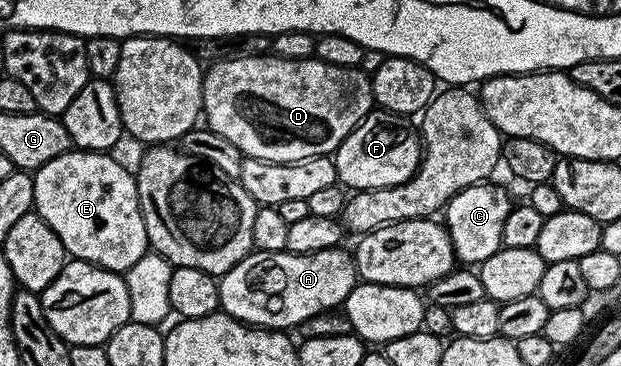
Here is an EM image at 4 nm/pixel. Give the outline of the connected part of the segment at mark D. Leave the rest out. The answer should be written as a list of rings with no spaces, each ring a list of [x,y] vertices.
[[[275,54],[256,55],[255,57],[235,57],[234,59],[221,59],[219,62],[212,64],[204,72],[201,80],[203,85],[203,101],[201,102],[201,110],[203,119],[208,130],[219,133],[219,137],[227,137],[227,141],[231,141],[231,145],[235,145],[235,149],[239,149],[242,156],[250,159],[258,159],[259,161],[267,161],[268,163],[298,163],[304,159],[311,157],[319,157],[320,155],[332,156],[336,152],[337,147],[347,138],[356,127],[361,126],[361,122],[365,120],[365,116],[374,110],[375,102],[372,95],[372,81],[370,76],[365,75],[360,67],[352,67],[351,69],[343,69],[339,65],[327,65],[323,61],[319,61],[316,57],[312,59],[284,59]]]

